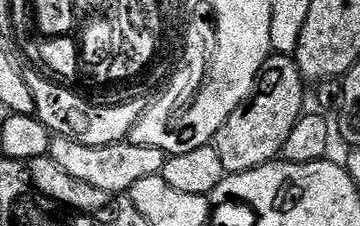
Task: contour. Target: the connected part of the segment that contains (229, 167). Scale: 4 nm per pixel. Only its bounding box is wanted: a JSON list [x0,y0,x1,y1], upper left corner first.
[214,55,306,175]

